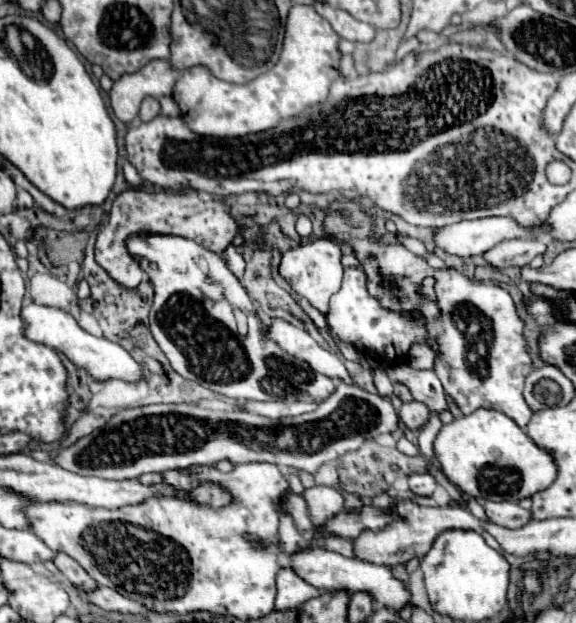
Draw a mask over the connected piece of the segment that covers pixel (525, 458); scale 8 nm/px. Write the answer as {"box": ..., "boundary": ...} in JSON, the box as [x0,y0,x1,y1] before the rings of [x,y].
{"box":[434,409,558,503],"boundary":[[[478,409],[472,415],[464,415],[460,419],[454,419],[448,425],[442,425],[436,441],[434,441],[434,453],[440,461],[442,473],[458,485],[466,495],[472,495],[476,499],[490,499],[490,501],[512,501],[518,503],[520,499],[532,497],[538,491],[548,489],[558,473],[558,465],[554,455],[536,445],[524,429],[520,429],[510,417],[506,417],[500,411],[490,409]]]}

